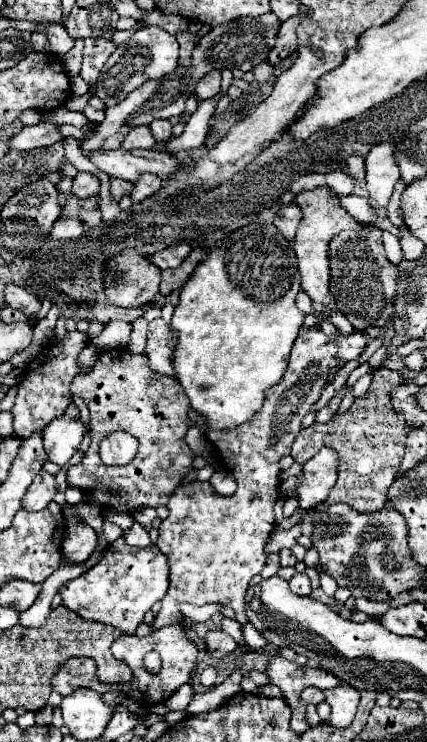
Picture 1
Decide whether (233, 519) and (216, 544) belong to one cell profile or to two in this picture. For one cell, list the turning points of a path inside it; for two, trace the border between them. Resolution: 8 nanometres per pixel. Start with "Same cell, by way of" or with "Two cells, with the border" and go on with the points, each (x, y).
Same cell, by way of (225, 533)

